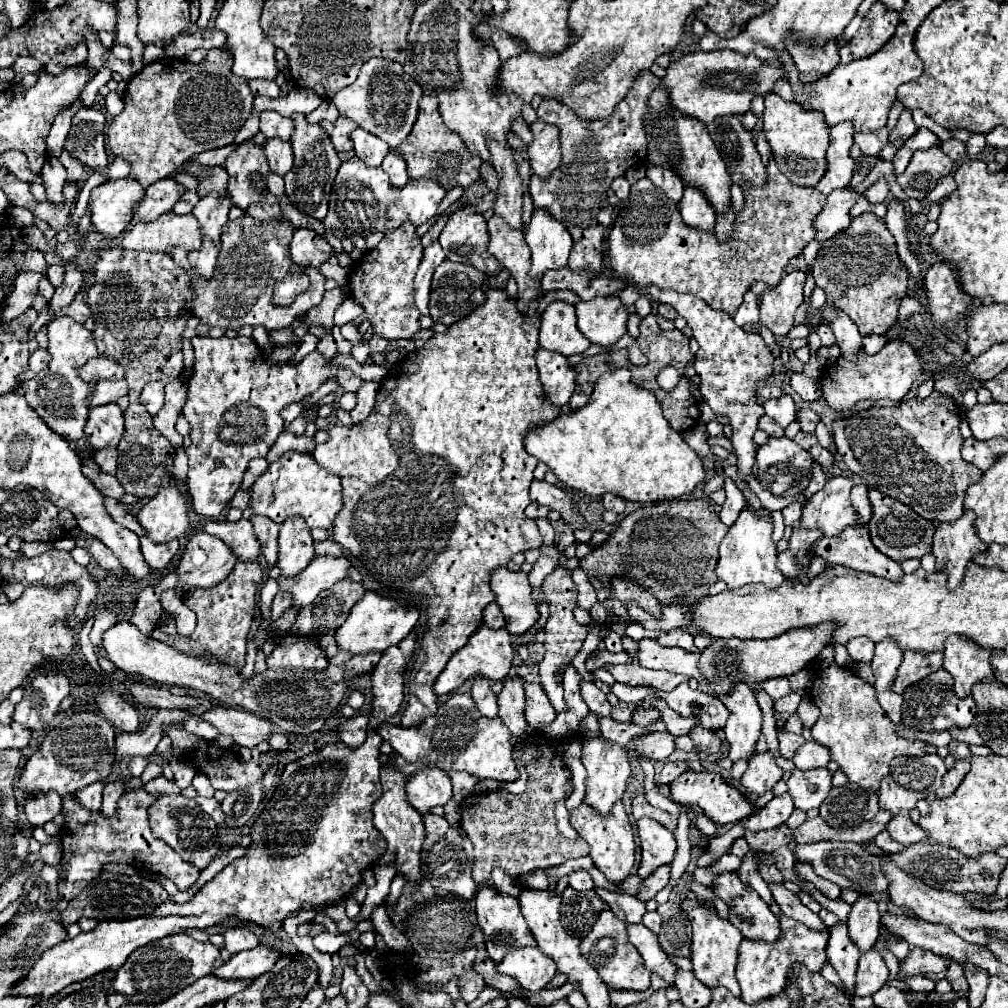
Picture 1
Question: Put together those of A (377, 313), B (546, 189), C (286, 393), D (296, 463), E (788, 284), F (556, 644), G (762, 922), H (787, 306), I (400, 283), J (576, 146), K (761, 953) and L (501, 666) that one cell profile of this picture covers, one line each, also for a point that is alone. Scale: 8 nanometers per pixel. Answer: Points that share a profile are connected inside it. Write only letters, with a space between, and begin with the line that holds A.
A I
B J
C
D
E H
F
G
K
L

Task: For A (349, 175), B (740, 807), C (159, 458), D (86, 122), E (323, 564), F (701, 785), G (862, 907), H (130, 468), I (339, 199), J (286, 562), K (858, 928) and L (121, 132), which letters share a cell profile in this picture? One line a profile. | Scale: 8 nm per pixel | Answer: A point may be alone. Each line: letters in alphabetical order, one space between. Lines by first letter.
A I
B F
C H
D
E
G K
J
L

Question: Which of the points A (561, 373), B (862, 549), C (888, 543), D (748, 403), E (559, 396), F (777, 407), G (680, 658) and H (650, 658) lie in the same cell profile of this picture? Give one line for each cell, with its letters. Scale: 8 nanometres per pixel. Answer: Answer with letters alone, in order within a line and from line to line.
A E
B
C
D
F
G H

